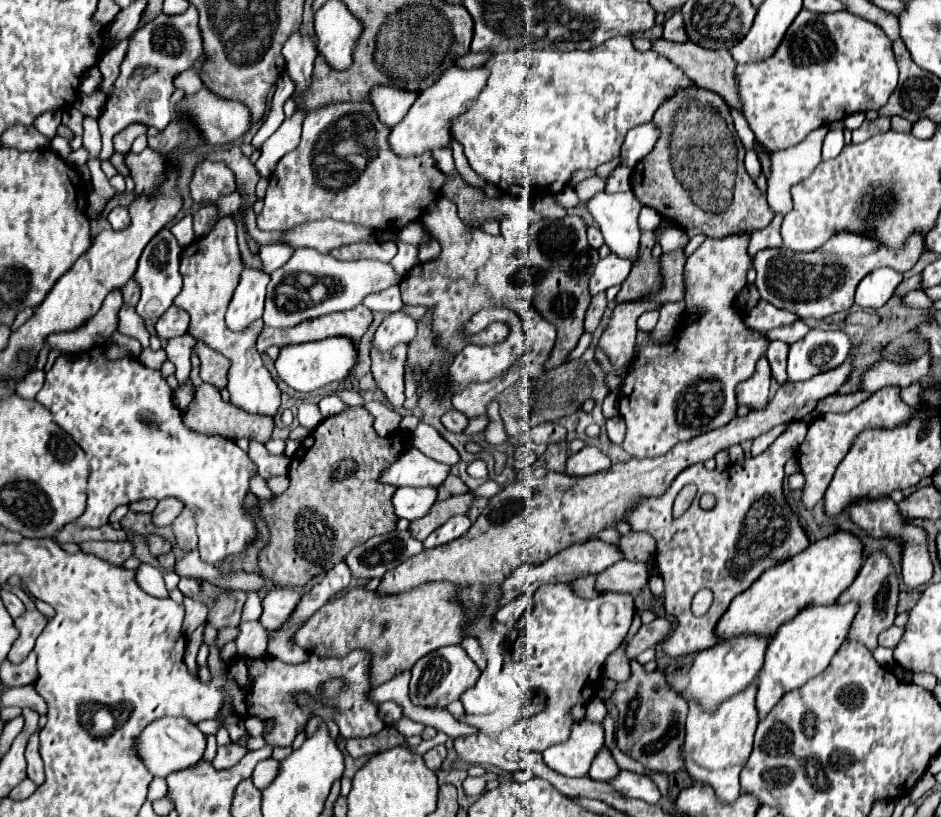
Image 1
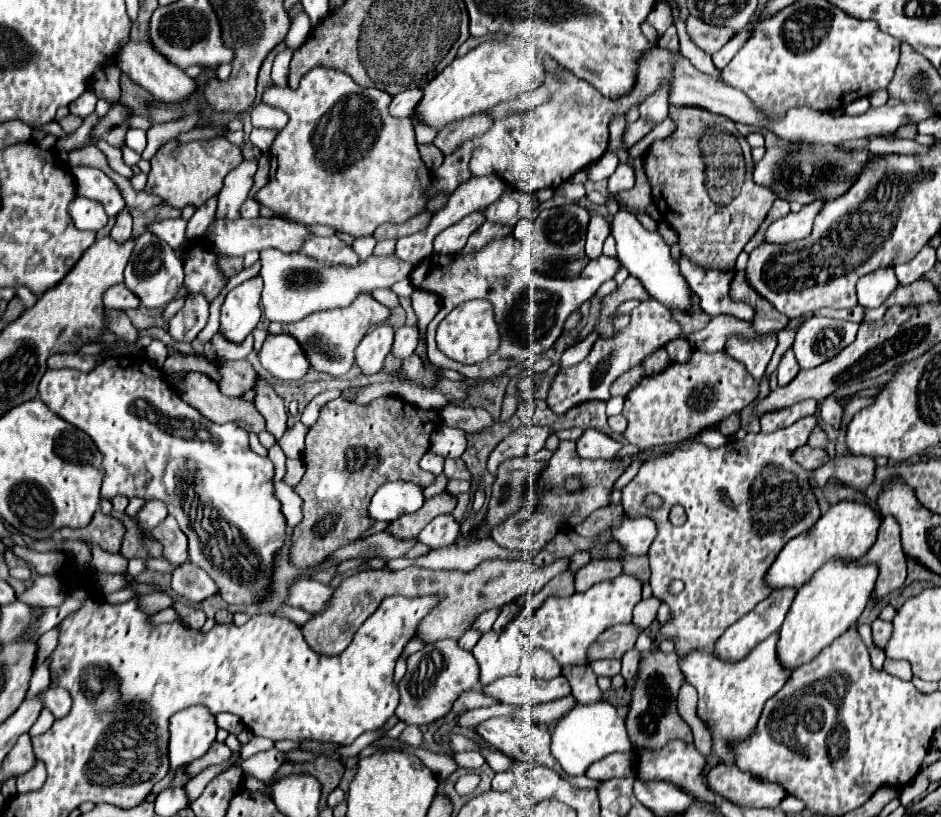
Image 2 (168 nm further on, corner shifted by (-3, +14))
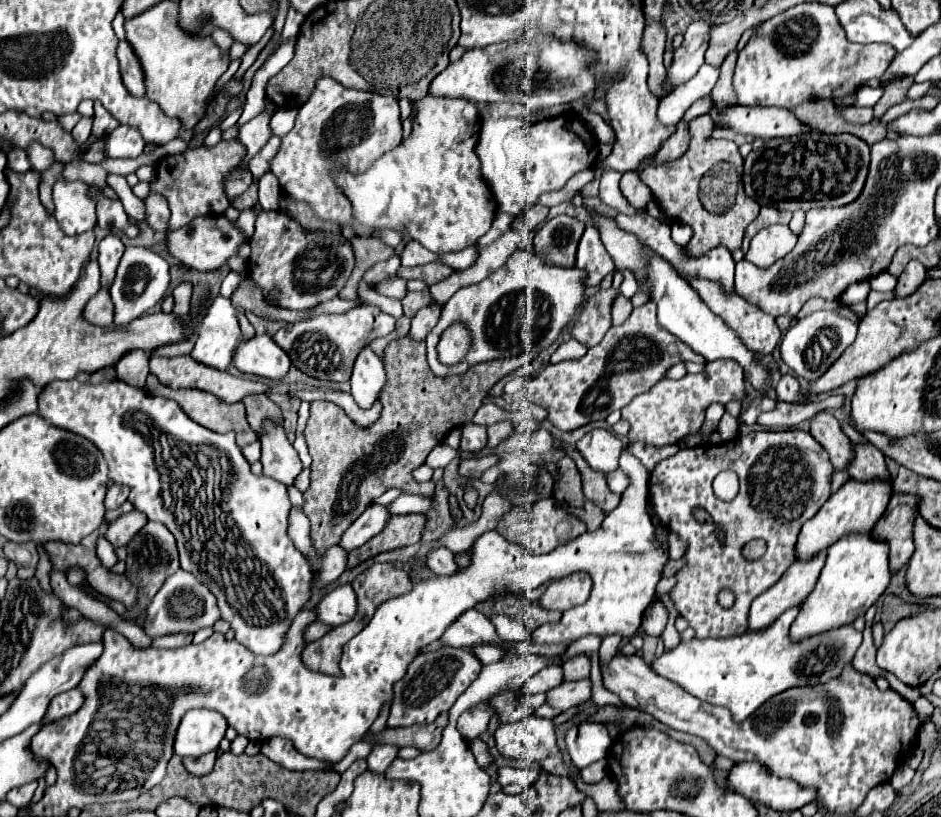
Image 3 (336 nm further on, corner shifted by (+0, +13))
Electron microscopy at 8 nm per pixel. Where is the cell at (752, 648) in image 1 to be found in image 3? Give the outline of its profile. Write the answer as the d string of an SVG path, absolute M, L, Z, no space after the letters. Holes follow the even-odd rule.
M819 551L809 561L793 563L771 589L761 593L751 605L749 629L759 631L761 627L769 627L783 611L801 603L819 579L825 555L827 551Z

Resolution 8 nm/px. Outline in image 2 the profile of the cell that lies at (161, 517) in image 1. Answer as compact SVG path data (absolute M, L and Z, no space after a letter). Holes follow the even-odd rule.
M148 500L142 510L138 512L138 526L142 528L142 532L152 530L156 524L160 524L164 518L168 516L168 508L162 502L156 500Z

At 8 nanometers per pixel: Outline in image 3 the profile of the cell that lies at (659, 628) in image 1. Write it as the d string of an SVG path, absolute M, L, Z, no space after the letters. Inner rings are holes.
M575 655L563 663L563 681L579 681L589 677L589 659L585 655Z

